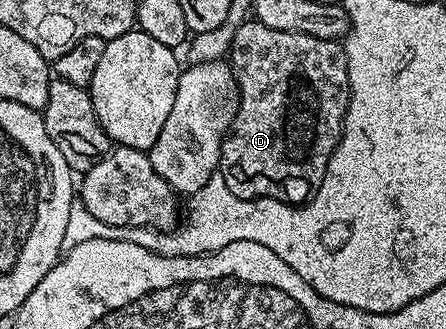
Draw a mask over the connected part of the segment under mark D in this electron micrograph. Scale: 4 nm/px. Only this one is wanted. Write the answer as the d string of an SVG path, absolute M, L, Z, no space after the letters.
M248 18L245 24L237 23L235 29L230 67L236 76L236 85L240 87L240 105L232 130L222 142L219 175L224 177L232 193L243 200L267 198L299 206L315 193L340 143L350 98L350 74L344 45L340 40L270 30L270 26L254 18Z

